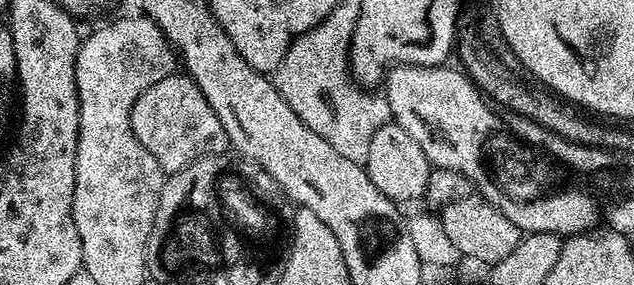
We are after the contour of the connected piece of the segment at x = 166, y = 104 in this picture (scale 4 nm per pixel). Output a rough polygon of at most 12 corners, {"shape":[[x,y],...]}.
{"shape":[[186,73],[150,85],[134,137],[165,173],[223,152],[228,135]]}

